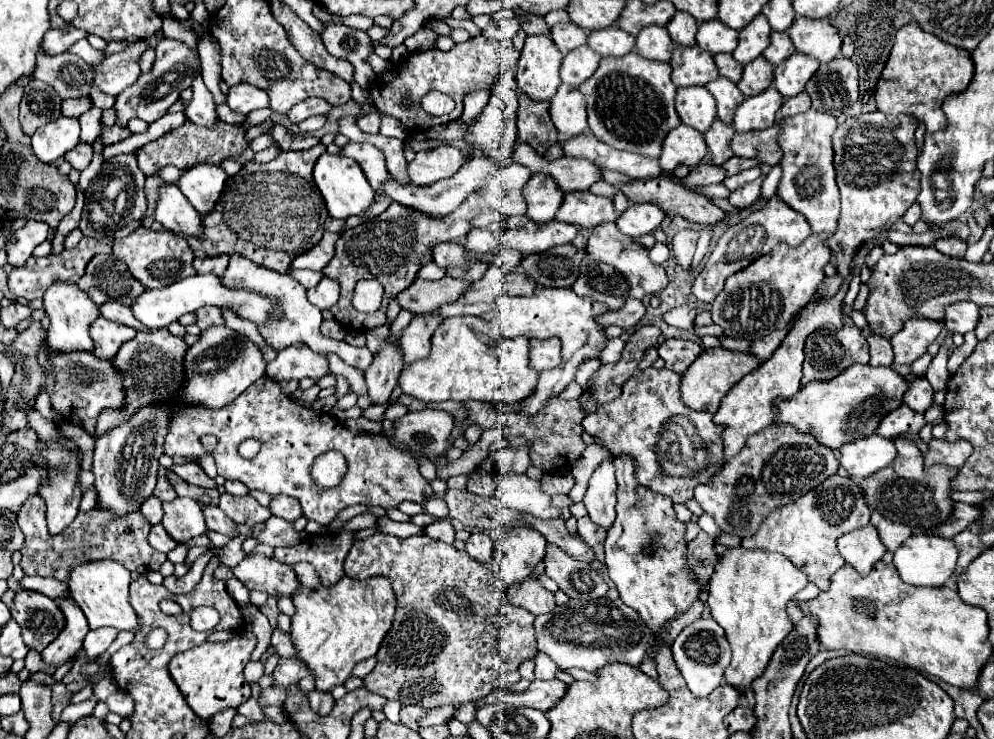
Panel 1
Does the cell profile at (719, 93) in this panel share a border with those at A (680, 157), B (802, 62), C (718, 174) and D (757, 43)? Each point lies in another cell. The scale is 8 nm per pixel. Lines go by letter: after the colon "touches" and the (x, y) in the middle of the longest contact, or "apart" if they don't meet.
A: apart
B: apart
C: apart
D: apart

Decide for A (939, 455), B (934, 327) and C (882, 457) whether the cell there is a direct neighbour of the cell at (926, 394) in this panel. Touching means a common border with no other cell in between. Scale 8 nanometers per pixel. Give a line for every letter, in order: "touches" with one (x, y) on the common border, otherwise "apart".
A: apart
B: apart
C: apart

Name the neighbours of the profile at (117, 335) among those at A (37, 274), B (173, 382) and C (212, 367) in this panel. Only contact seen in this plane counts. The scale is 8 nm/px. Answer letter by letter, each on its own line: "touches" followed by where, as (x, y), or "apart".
A: apart
B: touches (123, 343)
C: apart

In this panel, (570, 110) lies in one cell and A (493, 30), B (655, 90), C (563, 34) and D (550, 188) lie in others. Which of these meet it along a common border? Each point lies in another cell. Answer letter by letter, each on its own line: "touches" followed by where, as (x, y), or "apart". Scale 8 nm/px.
A: apart
B: touches (586, 107)
C: apart
D: apart

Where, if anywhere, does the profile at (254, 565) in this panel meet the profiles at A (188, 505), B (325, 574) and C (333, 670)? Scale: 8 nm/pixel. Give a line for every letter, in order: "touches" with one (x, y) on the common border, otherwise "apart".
A: apart
B: touches (281, 562)
C: touches (298, 579)

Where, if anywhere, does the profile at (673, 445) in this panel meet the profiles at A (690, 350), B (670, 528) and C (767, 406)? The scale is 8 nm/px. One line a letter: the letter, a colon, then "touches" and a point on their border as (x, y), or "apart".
A: touches (672, 370)
B: touches (639, 482)
C: touches (720, 436)

